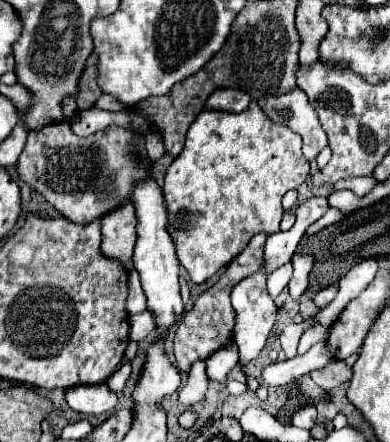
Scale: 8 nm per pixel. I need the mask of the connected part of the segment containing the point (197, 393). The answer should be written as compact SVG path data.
M195 361L195 363L191 365L187 385L177 391L177 403L183 405L183 407L195 405L197 401L201 401L201 399L205 397L207 387L209 387L207 365L205 365L205 361Z

